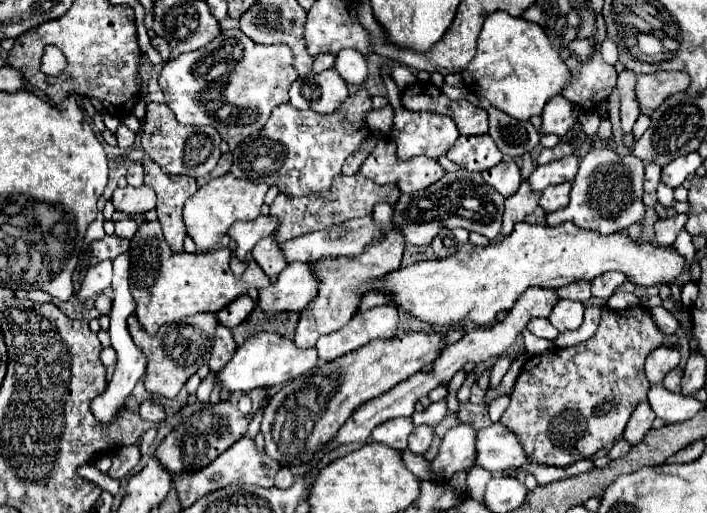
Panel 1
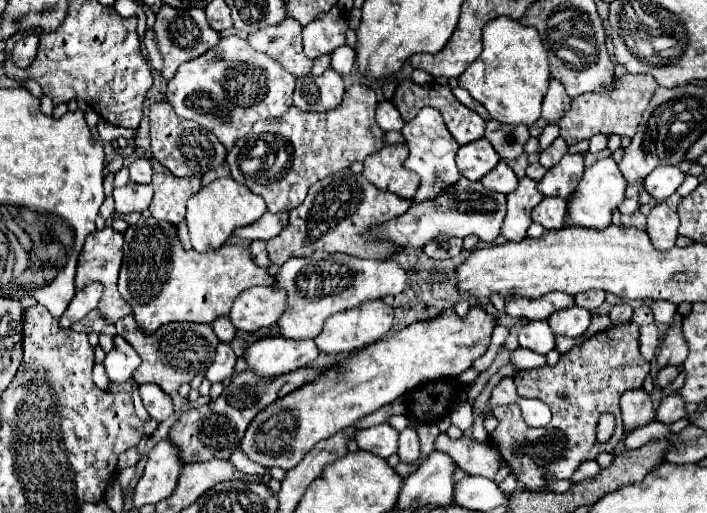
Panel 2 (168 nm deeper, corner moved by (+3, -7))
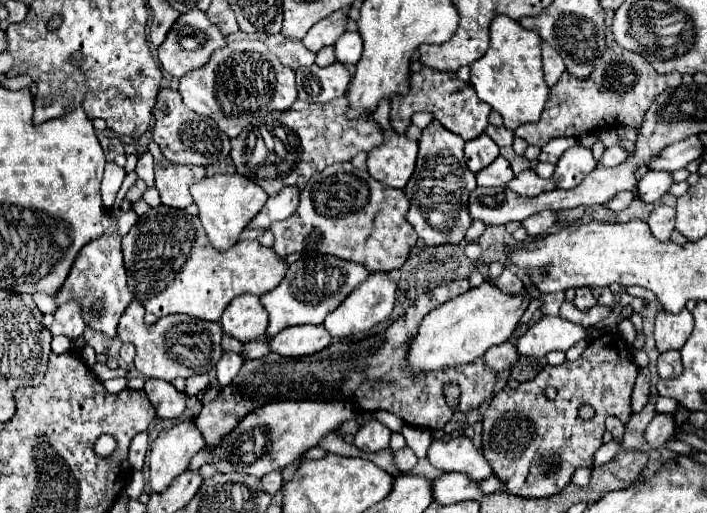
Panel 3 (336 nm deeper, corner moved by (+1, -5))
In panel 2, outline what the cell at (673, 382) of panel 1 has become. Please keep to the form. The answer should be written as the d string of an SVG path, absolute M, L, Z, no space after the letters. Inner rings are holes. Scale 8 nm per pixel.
M664 367L656 375L656 383L664 389L664 387L668 387L676 379L676 375L678 375L678 367Z

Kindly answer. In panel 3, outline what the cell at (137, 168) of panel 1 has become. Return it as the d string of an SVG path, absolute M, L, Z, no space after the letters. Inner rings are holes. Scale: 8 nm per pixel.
M148 151L140 157L140 161L136 165L136 173L142 181L146 181L148 187L154 187L154 159Z

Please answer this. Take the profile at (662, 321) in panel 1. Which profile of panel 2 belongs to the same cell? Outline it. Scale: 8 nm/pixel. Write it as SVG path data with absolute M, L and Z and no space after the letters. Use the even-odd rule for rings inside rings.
M650 323L650 325L644 325L640 327L640 351L644 355L644 359L652 361L654 355L656 355L656 349L660 345L660 331L656 327L656 323Z

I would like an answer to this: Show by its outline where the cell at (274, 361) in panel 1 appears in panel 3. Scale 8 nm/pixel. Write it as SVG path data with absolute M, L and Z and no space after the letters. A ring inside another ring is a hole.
M294 325L282 329L270 339L270 351L282 353L286 357L304 357L322 351L330 345L330 333L324 325Z

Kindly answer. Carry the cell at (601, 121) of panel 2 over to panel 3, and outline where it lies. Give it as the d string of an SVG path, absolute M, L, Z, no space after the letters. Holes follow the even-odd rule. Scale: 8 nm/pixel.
M618 43L606 45L602 61L586 81L576 79L574 75L564 71L560 81L550 89L550 97L544 105L540 121L516 127L514 135L522 137L528 145L544 147L550 139L580 137L606 125L640 127L654 99L668 87L672 87L672 79L668 75L656 73L654 67L640 53L628 51Z

